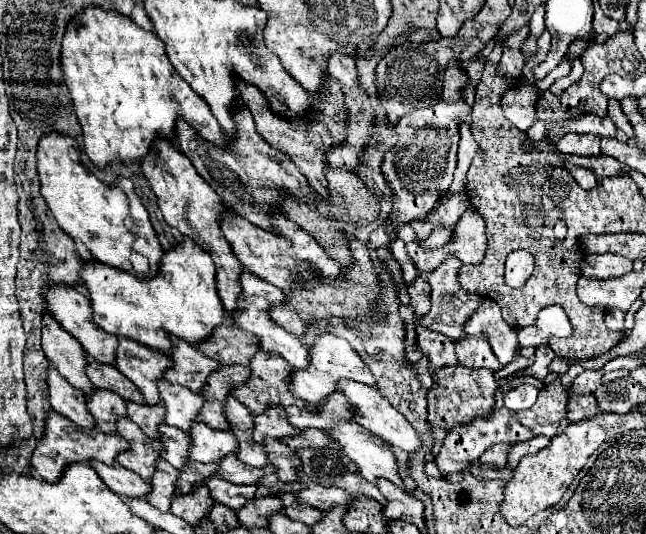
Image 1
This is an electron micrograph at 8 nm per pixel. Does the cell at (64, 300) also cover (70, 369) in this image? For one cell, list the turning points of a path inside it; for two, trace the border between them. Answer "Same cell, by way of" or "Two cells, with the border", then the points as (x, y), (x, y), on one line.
Two cells, with the border (47, 313), (52, 315), (52, 318), (56, 319), (66, 332), (69, 332), (80, 342), (87, 356)

